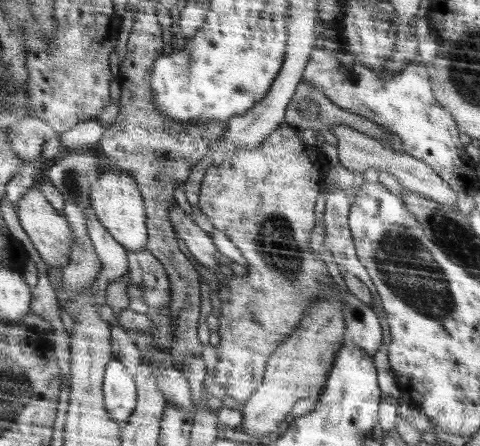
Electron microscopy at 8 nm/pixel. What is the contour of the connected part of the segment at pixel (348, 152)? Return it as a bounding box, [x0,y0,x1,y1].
[325,124,457,206]

